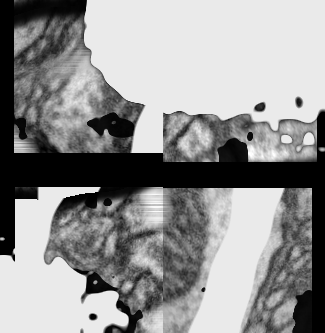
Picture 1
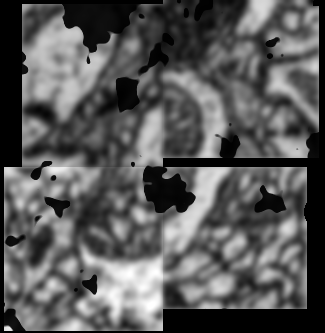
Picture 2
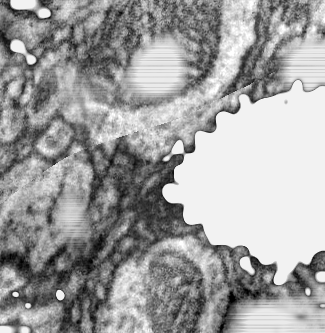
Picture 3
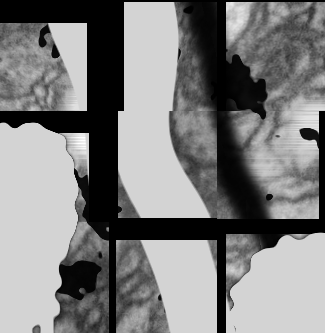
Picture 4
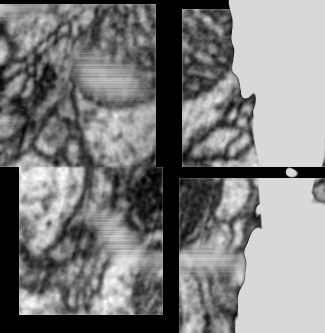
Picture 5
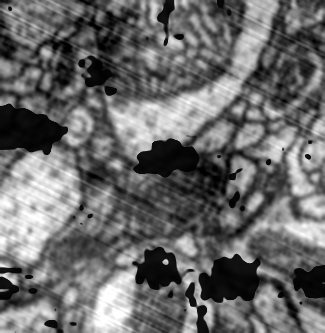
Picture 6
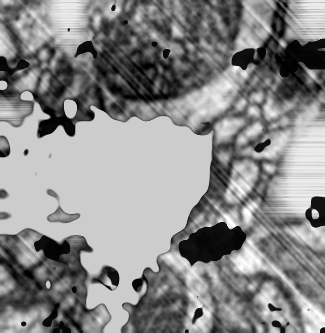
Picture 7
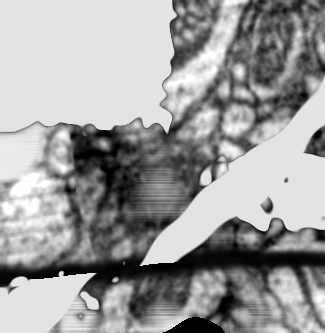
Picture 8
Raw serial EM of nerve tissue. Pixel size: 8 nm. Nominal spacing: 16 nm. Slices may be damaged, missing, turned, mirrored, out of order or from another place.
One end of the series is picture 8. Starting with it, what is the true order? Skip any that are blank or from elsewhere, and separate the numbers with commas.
8, 6, 4, 7, 5, 3, 2, 1

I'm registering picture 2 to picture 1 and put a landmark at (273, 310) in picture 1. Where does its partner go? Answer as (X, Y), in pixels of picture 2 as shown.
(220, 244)

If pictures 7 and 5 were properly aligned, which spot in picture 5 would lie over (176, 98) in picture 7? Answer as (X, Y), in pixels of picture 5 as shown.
(142, 105)

